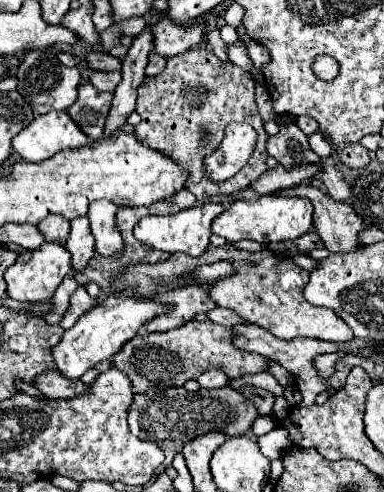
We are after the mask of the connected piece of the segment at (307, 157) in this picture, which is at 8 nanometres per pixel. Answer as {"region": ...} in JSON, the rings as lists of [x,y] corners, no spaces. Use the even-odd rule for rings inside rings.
{"region":[[[294,121],[280,123],[280,131],[268,137],[266,149],[284,167],[320,161],[320,157],[308,145],[308,135]]]}

